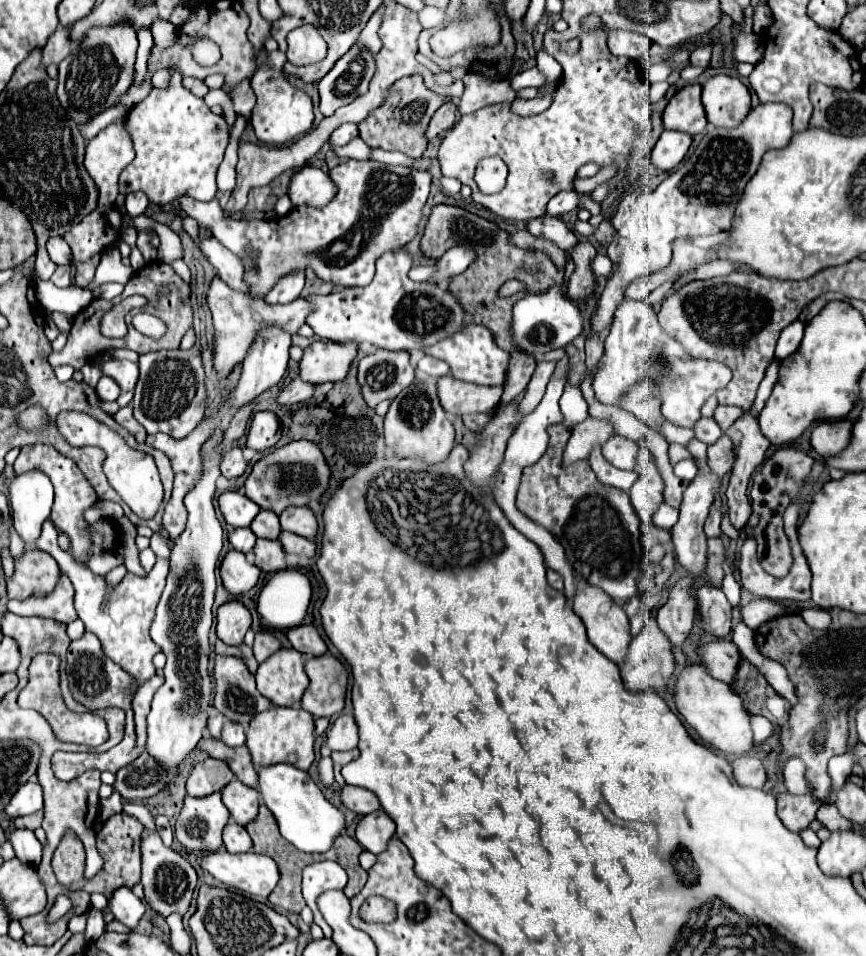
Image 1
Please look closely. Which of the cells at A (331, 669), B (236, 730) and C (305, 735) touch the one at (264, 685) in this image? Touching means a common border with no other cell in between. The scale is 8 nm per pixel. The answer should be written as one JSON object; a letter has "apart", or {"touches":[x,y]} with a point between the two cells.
{"A":{"touches":[307,675]},"B":"apart","C":{"touches":[281,705]}}

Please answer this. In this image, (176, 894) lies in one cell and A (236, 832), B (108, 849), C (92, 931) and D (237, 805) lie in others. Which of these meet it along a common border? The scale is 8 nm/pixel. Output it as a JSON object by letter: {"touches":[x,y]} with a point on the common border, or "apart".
{"A":"apart","B":{"touches":[141,857]},"C":"apart","D":"apart"}

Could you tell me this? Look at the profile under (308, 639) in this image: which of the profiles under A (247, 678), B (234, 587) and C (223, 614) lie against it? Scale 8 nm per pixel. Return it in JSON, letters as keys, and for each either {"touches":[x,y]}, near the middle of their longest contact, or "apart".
{"A":"apart","B":"apart","C":"apart"}

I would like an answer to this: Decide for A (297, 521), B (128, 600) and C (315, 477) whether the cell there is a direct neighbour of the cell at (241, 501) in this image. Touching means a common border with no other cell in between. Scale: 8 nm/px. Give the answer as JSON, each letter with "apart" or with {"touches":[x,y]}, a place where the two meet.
{"A":"apart","B":"apart","C":{"touches":[252,500]}}

